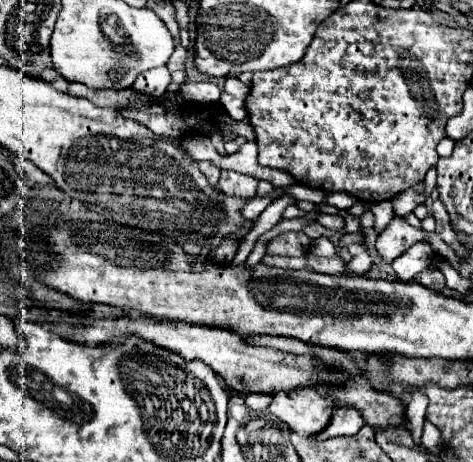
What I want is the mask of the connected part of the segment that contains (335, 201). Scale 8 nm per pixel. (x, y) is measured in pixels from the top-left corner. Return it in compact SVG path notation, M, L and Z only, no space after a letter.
M329 192L327 204L337 206L337 208L351 208L353 204L357 204L357 200L351 194L345 194L345 192Z

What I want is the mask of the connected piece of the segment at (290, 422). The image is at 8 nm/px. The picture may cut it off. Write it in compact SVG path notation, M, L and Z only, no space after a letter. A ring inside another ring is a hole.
M313 388L293 390L291 394L277 392L273 394L273 402L269 406L271 414L281 418L281 422L301 436L313 436L315 432L327 428L335 408L337 404L333 398L321 396Z

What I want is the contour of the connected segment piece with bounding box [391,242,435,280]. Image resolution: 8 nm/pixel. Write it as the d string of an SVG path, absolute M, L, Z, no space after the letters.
M419 242L419 244L415 244L415 248L409 248L407 254L399 256L399 260L395 260L391 264L391 268L399 280L413 280L413 276L417 272L431 266L433 258L435 258L433 248L427 242Z

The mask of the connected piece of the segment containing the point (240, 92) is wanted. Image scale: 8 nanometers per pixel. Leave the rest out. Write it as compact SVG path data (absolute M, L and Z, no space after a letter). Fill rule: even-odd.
M229 77L226 78L223 91L234 98L244 101L249 93L249 87L243 84L239 79Z

